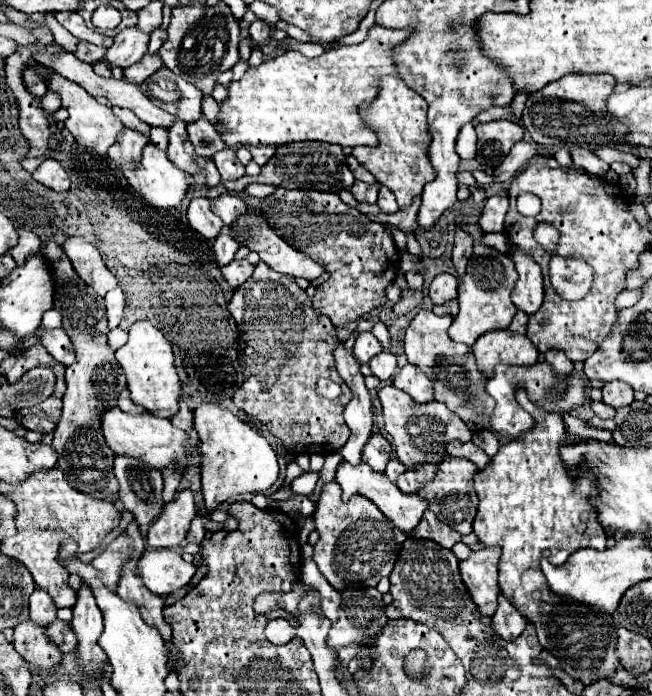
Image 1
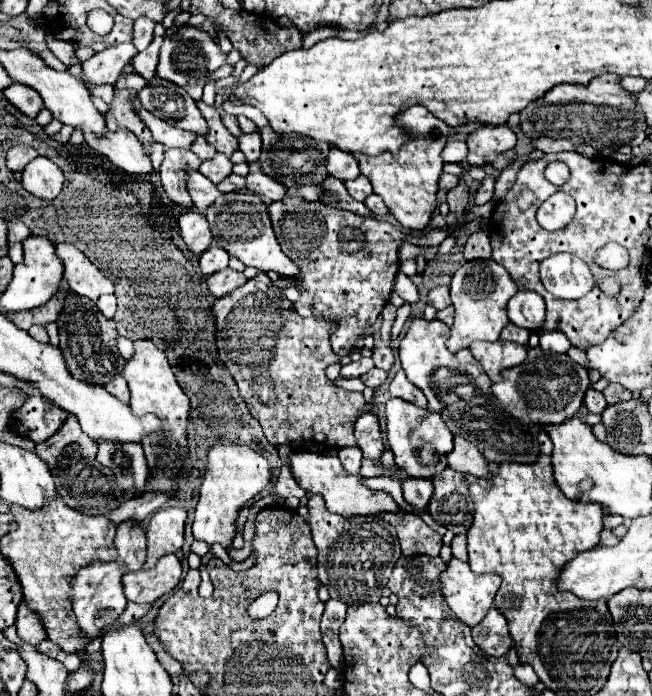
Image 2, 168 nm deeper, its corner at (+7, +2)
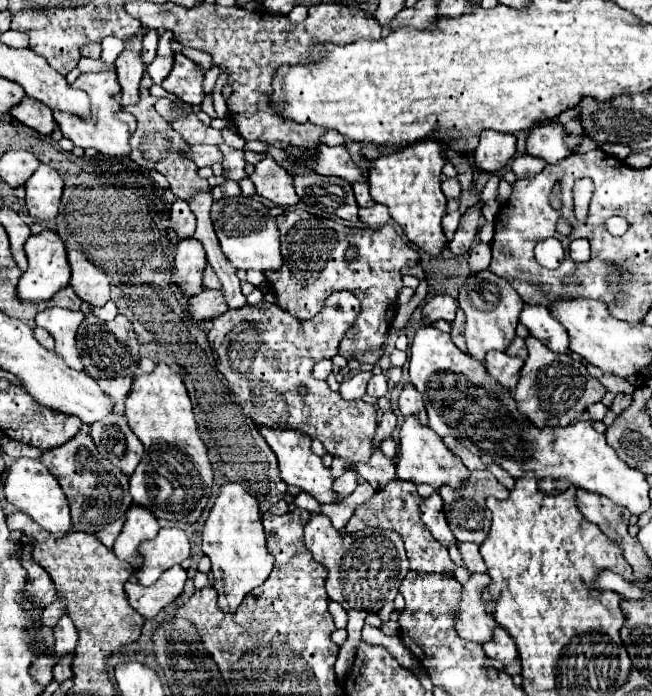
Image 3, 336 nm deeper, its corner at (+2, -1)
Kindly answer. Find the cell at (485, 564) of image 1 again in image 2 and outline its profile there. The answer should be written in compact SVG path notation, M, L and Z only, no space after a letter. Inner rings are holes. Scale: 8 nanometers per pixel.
M452 559L440 581L444 601L454 615L468 627L476 627L490 611L502 579L498 575L476 575L468 563Z

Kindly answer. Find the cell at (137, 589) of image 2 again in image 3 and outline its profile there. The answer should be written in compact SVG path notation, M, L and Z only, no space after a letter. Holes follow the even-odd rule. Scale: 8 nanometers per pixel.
M173 566L153 586L143 586L137 580L131 580L125 584L125 592L129 604L143 618L153 618L161 608L171 604L183 592L185 582L187 582L187 572L181 566Z

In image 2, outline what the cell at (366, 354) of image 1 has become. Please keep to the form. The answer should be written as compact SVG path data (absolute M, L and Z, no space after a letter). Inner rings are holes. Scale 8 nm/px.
M362 357L360 361L352 361L352 363L344 365L344 367L340 369L340 377L344 377L344 379L362 377L362 375L364 375L364 373L368 373L372 367L374 367L372 357Z

